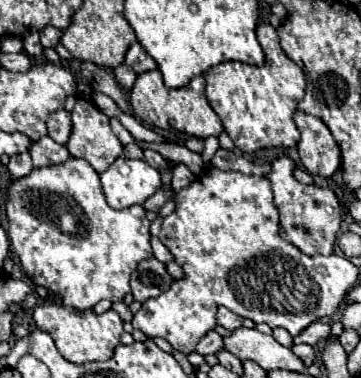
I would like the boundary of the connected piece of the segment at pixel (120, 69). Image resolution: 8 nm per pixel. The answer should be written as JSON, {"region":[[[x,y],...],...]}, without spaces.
{"region":[[[120,64],[114,68],[114,76],[118,80],[118,84],[126,90],[130,90],[134,86],[134,80],[136,80],[136,72],[132,72],[132,68],[128,68],[126,64]]]}

